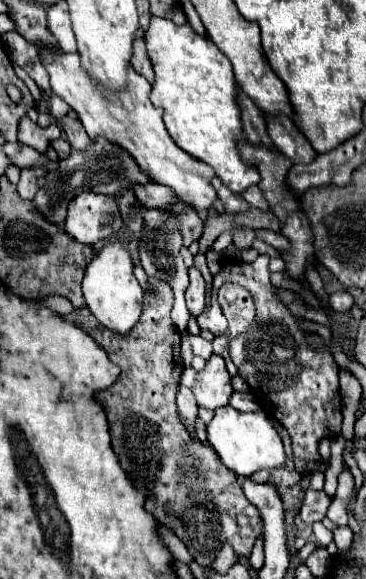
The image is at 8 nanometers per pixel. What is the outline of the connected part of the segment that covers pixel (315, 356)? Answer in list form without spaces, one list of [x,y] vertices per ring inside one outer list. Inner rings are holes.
[[[259,256],[255,262],[223,258],[221,270],[219,274],[215,274],[213,280],[211,308],[205,308],[197,318],[201,330],[209,330],[215,334],[225,332],[227,322],[223,320],[217,292],[227,282],[245,288],[255,302],[253,324],[229,342],[231,360],[239,368],[239,374],[247,380],[261,408],[289,432],[293,440],[295,470],[299,474],[305,474],[309,462],[323,462],[319,454],[319,442],[323,438],[335,438],[341,434],[339,368],[325,348],[309,348],[309,344],[305,342],[305,332],[297,328],[293,314],[277,300],[275,286],[271,286],[269,282],[269,256]]]

